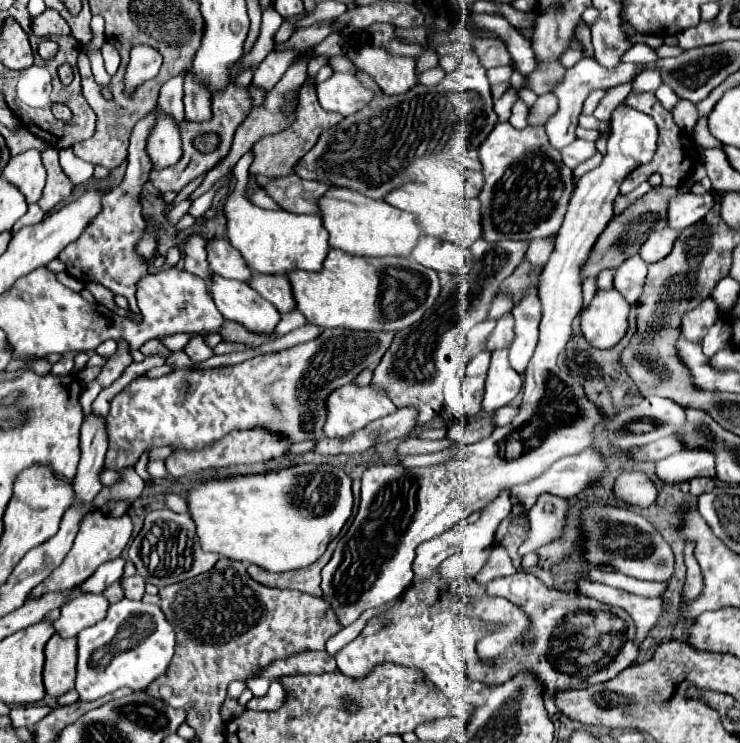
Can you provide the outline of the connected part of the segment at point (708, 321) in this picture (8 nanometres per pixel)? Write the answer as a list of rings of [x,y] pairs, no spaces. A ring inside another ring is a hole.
[[[708,296],[696,308],[682,314],[682,328],[686,338],[700,344],[702,334],[706,334],[706,330],[716,322],[716,318],[718,318],[718,306],[712,300],[712,296]]]

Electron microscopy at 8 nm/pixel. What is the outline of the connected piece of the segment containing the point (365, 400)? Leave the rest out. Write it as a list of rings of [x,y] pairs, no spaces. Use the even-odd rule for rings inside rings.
[[[354,384],[342,386],[330,396],[330,418],[324,434],[328,438],[344,438],[392,412],[396,412],[396,406],[384,390],[374,386],[358,388]]]

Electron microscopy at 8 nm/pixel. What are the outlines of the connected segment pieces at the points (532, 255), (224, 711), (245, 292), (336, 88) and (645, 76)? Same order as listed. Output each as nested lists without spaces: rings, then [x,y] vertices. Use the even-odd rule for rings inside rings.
[[[542,238],[542,240],[534,240],[534,242],[530,242],[530,248],[528,248],[528,254],[526,254],[526,260],[532,262],[532,266],[534,266],[534,274],[538,274],[540,268],[544,266],[544,262],[548,262],[548,256],[550,256],[552,250],[554,250],[554,242],[548,240],[548,238]]]
[[[226,697],[224,704],[221,708],[222,721],[224,723],[230,721],[232,718],[235,718],[242,714],[246,707],[241,706],[238,701],[235,699],[230,699]]]
[[[214,274],[210,296],[226,320],[246,326],[248,332],[272,334],[280,322],[280,312],[244,282],[218,278]]]
[[[334,72],[326,82],[318,84],[318,100],[324,110],[338,112],[342,116],[356,114],[362,110],[372,98],[374,90],[366,88],[356,72]]]
[[[648,70],[639,74],[632,83],[635,92],[655,92],[662,84],[662,78],[658,70]]]

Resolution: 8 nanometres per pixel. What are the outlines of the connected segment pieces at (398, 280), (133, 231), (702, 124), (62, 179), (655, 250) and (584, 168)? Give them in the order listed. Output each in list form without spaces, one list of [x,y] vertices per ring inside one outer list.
[[[330,250],[320,272],[288,274],[298,310],[320,328],[348,330],[402,330],[418,322],[440,294],[438,274],[406,258],[354,258]]]
[[[182,74],[178,78],[172,78],[170,82],[166,82],[166,86],[162,86],[158,106],[148,116],[144,116],[132,130],[130,150],[128,150],[128,160],[126,160],[128,168],[126,168],[124,182],[118,188],[114,188],[112,192],[102,196],[102,210],[98,212],[98,216],[94,216],[94,220],[86,226],[86,230],[58,254],[58,260],[62,260],[66,264],[66,272],[70,276],[74,276],[76,280],[100,282],[102,286],[106,286],[114,294],[124,296],[130,304],[132,314],[134,314],[132,316],[134,322],[142,320],[142,314],[140,314],[138,304],[136,304],[136,282],[148,274],[146,260],[136,252],[136,244],[142,238],[144,228],[146,228],[146,222],[142,218],[142,208],[138,202],[138,194],[140,194],[142,186],[148,182],[148,174],[152,168],[150,156],[146,152],[146,142],[148,142],[148,136],[150,136],[150,132],[158,120],[158,114],[166,114],[174,122],[184,120],[182,86],[184,86]]]
[[[703,116],[698,120],[692,134],[694,143],[701,150],[704,150],[704,148],[718,148],[722,145],[721,142],[710,133],[707,126],[707,116]]]
[[[52,146],[46,148],[42,152],[42,162],[46,166],[46,172],[48,172],[48,180],[46,180],[46,186],[44,186],[44,194],[38,202],[38,206],[50,214],[62,200],[66,200],[70,194],[72,194],[72,188],[74,184],[70,182],[70,178],[62,172],[60,168],[60,162],[58,162],[58,150],[54,150]]]
[[[668,226],[650,234],[650,238],[642,244],[642,250],[640,250],[642,260],[652,264],[652,262],[658,262],[658,260],[666,258],[666,254],[672,252],[672,246],[674,246],[676,238],[678,238],[678,230],[668,228]]]
[[[596,152],[596,154],[594,154],[594,156],[590,158],[590,160],[586,160],[586,162],[582,162],[580,166],[576,166],[576,168],[574,168],[574,176],[576,176],[576,180],[578,180],[578,178],[580,178],[582,174],[586,174],[586,172],[590,172],[592,168],[596,168],[596,166],[598,166],[600,162],[602,162],[602,154],[600,154],[600,152]]]

